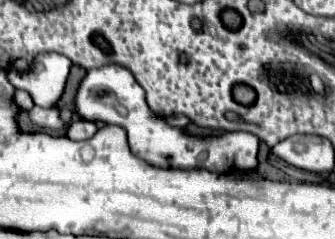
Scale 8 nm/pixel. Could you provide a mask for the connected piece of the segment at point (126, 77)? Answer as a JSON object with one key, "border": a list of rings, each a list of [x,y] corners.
{"border":[[[104,65],[100,69],[90,69],[74,97],[74,111],[84,121],[100,121],[108,125],[120,125],[128,131],[128,143],[132,153],[152,161],[152,165],[176,167],[176,169],[216,169],[220,173],[238,169],[252,171],[258,167],[258,145],[260,139],[252,133],[232,131],[220,137],[190,137],[180,129],[164,125],[164,119],[156,117],[146,107],[145,91],[134,81],[134,75],[122,65]]]}

